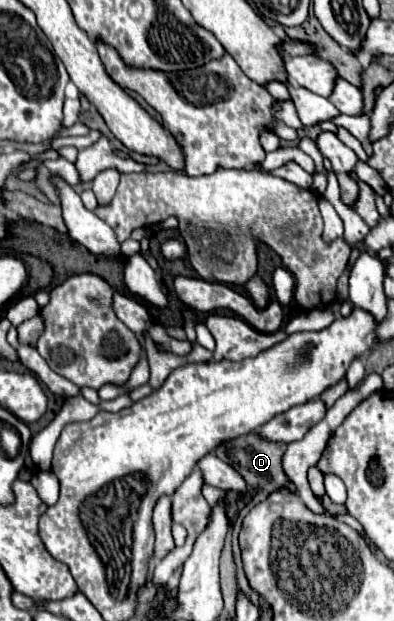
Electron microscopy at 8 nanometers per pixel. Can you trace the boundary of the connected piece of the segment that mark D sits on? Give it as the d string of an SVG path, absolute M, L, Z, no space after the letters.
M248 434L248 436L236 438L234 442L224 442L222 446L218 446L216 456L220 460L224 460L226 464L234 466L252 488L256 488L260 492L266 492L266 494L272 494L276 490L282 490L282 488L290 486L290 480L282 470L284 450L286 450L284 442L280 442L280 444L278 442L262 442L256 434Z

